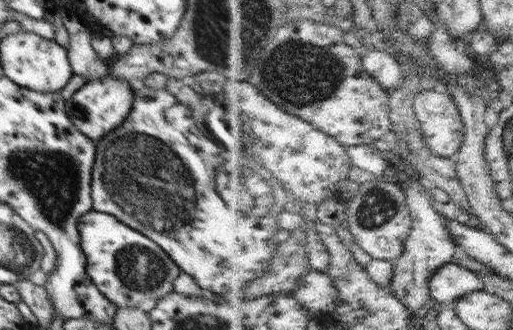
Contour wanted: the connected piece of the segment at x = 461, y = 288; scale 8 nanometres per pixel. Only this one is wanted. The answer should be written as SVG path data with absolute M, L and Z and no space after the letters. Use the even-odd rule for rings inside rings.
M453 261L442 267L432 281L432 296L442 305L454 305L472 291L486 289L479 273Z

